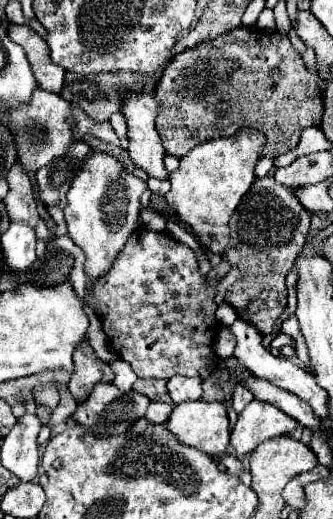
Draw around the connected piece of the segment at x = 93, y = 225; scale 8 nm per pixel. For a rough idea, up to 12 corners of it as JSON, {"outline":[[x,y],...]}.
{"outline":[[103,150],[67,192],[87,288],[137,230],[147,182]]}

